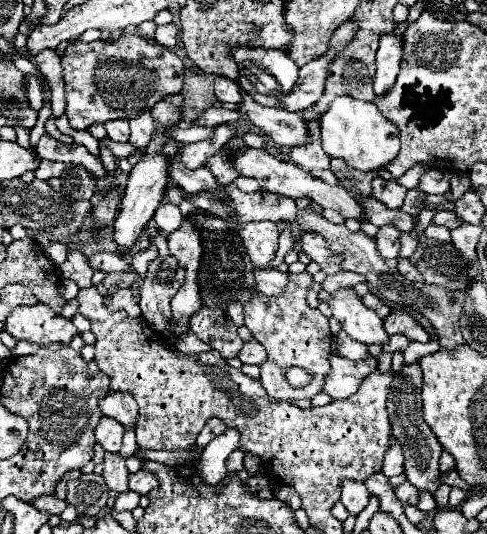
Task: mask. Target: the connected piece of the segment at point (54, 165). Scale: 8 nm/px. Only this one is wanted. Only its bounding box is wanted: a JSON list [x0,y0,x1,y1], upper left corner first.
[34,160,66,180]

